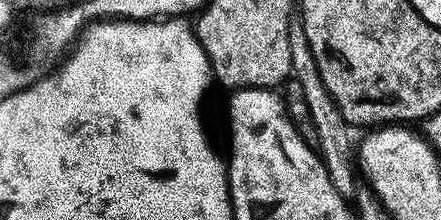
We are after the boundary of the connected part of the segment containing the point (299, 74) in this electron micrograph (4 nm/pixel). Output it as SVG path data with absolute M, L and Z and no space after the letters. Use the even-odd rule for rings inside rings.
M291 21L288 32L288 45L291 46L291 75L302 86L305 102L318 134L318 152L325 164L329 180L332 181L332 186L340 197L347 200L353 199L358 187L358 180L354 178L354 143L352 144L350 136L352 128L348 122L344 121L343 114L339 112L339 108L332 100L331 94L324 88L323 81L320 80L319 69L316 68L315 57L312 56L311 48L308 47L307 36L304 34L301 21Z

